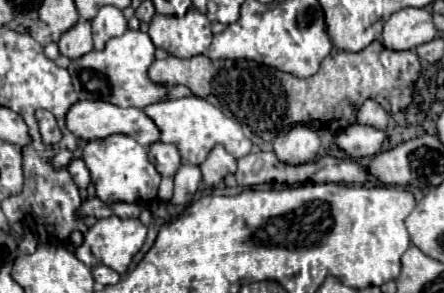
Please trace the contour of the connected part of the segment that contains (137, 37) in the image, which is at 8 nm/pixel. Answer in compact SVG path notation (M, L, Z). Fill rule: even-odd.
M127 30L123 36L111 38L103 52L89 52L69 64L69 74L79 100L105 100L115 106L145 108L155 102L167 102L169 86L155 86L149 80L149 66L155 60L155 44L141 30Z

